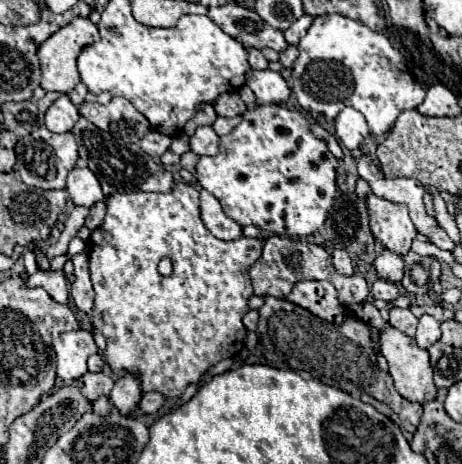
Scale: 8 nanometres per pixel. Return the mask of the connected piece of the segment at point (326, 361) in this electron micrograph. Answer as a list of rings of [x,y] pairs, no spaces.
[[[266,295],[264,305],[258,309],[260,311],[260,321],[256,335],[262,345],[264,357],[274,365],[274,367],[288,367],[292,371],[302,371],[310,373],[314,379],[322,381],[324,385],[348,391],[352,397],[360,397],[362,393],[372,395],[374,399],[386,403],[400,419],[400,427],[414,433],[420,415],[422,415],[422,405],[412,403],[404,399],[392,385],[390,373],[382,373],[376,363],[376,353],[370,343],[370,327],[352,317],[346,315],[344,325],[328,323],[312,315],[310,311],[302,309],[300,305],[290,303],[288,299],[276,299]]]

